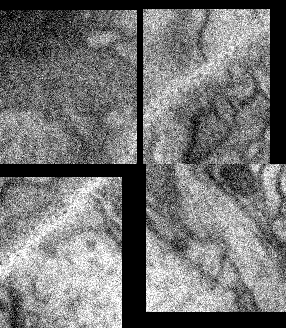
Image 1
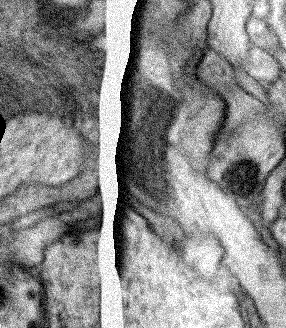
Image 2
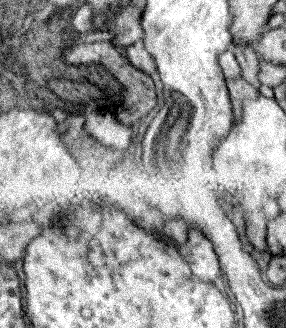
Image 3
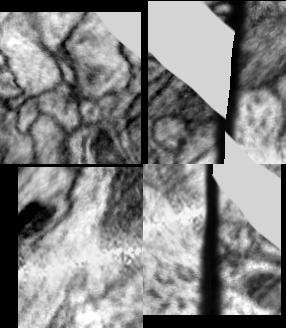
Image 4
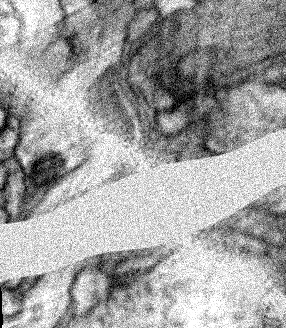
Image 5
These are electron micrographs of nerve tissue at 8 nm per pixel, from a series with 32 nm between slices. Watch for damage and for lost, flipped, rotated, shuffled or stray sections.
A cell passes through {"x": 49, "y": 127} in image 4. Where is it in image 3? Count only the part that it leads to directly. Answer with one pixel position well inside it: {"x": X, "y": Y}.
{"x": 238, "y": 90}

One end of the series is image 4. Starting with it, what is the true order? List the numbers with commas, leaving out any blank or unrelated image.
4, 1, 2, 5, 3

